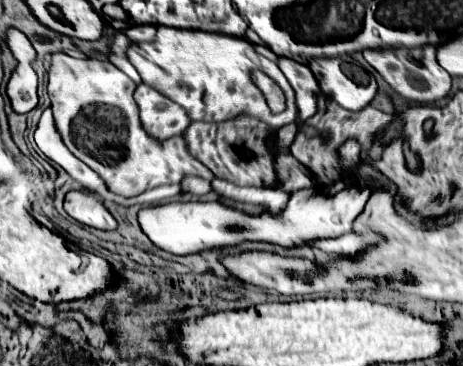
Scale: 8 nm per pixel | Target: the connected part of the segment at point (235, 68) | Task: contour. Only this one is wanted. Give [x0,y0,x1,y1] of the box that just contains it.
[128,27,298,129]

